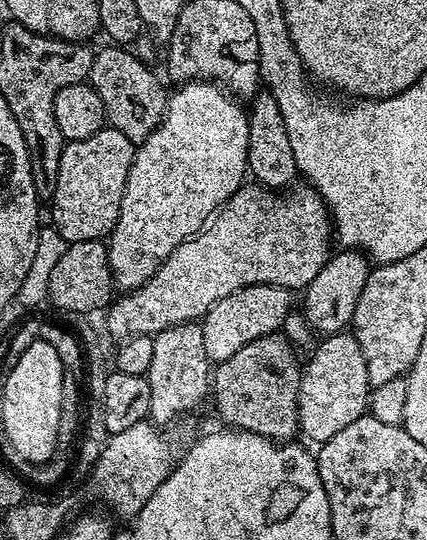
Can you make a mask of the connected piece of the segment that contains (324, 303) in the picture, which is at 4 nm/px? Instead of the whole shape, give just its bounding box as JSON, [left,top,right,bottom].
[300,249,372,337]

